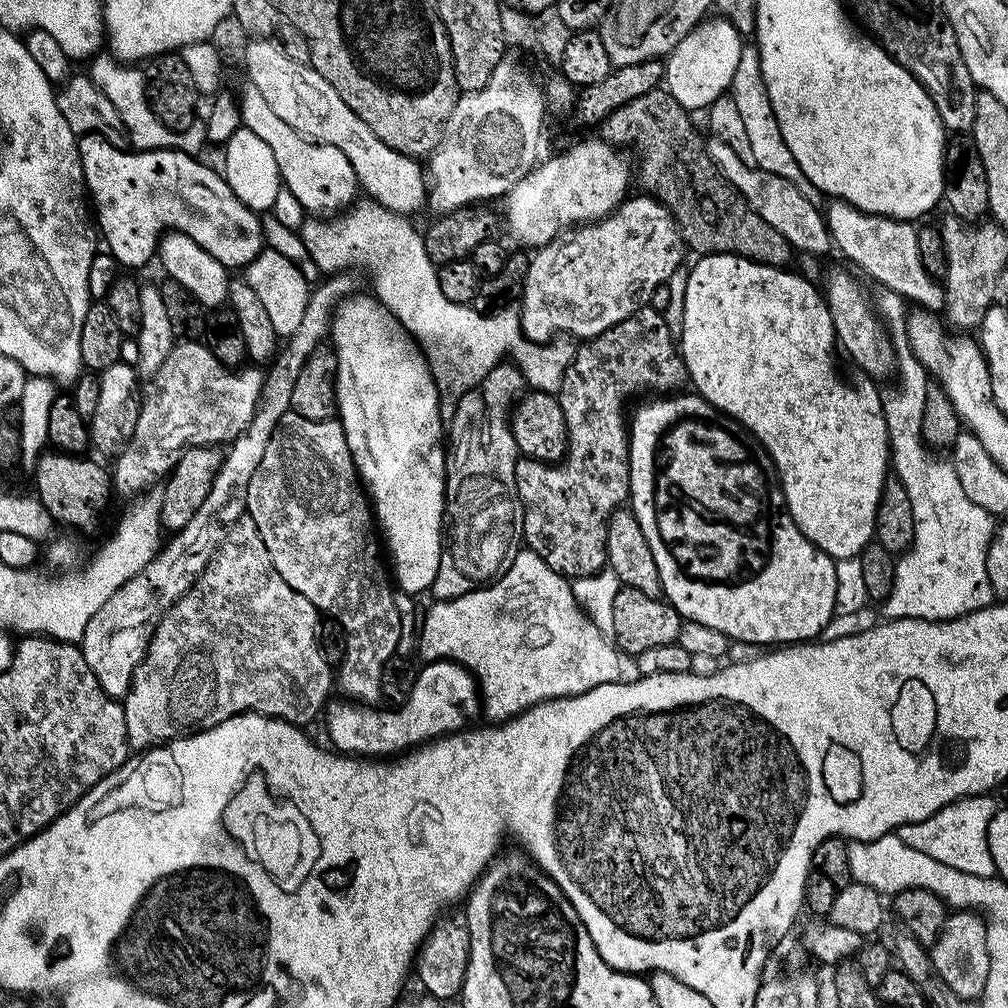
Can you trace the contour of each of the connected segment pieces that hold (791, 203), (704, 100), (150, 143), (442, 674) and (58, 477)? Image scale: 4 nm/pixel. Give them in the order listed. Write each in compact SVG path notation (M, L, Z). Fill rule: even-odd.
M712 138L707 141L707 145L710 158L720 173L739 190L742 198L746 198L748 205L763 220L770 222L770 226L774 226L774 230L778 230L782 238L790 241L797 253L809 252L812 256L820 256L827 248L833 247L825 213L821 209L819 212L814 201L806 198L806 194L802 194L802 190L798 190L794 182L778 178L778 174L764 172L761 168L746 166L724 141Z
M712 19L701 20L666 57L666 91L689 110L707 110L719 96L725 95L731 89L734 70L738 67L742 47L740 32L726 19Z
M97 54L91 57L86 69L98 90L106 94L118 115L124 123L126 140L133 149L153 152L155 148L174 148L182 152L199 153L200 147L205 147L204 124L197 122L191 124L185 132L176 132L166 127L154 114L154 110L148 105L148 95L144 85L144 74L139 67L129 66L127 63L118 62L111 54Z
M434 660L423 665L416 674L416 681L410 690L408 699L399 706L369 706L359 702L353 702L347 698L329 699L322 712L322 721L328 727L327 743L337 753L361 758L392 758L397 754L403 754L421 744L427 744L449 732L458 732L469 727L475 716L479 717L482 712L480 694L475 676L456 664L452 660Z
M48 450L37 460L34 469L34 496L49 511L57 525L66 524L80 532L92 532L99 526L108 508L108 499L114 496L114 480L109 469L107 472L99 464L99 459L87 460L86 457L84 454Z

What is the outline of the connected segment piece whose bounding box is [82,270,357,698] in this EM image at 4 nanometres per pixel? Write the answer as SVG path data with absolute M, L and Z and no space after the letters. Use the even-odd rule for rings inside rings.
M340 270L321 279L311 289L302 323L298 325L298 330L294 330L292 336L287 337L285 344L288 345L285 348L283 345L271 361L270 367L265 373L264 386L254 418L250 418L250 426L246 426L246 430L240 437L227 445L224 461L220 464L218 474L212 479L210 494L206 494L206 502L202 502L202 506L198 506L194 518L190 518L190 522L186 522L186 526L171 537L172 541L169 544L167 541L157 552L156 557L142 571L134 574L134 578L130 578L130 582L126 582L114 594L110 594L110 598L103 604L102 610L98 610L98 614L94 614L94 618L90 618L84 631L82 651L90 670L94 670L94 678L98 678L98 682L107 696L123 698L128 695L128 688L132 684L132 675L136 673L136 667L140 665L146 654L160 617L186 595L190 586L194 586L194 582L202 574L202 570L206 570L210 558L218 550L222 538L228 532L228 527L237 518L245 515L247 508L244 507L248 504L248 495L253 491L250 486L250 478L254 478L254 470L258 470L258 462L266 459L266 446L270 446L274 426L278 426L278 422L291 409L290 398L294 395L294 385L298 374L302 374L302 366L306 366L306 358L310 358L310 354L315 348L319 348L325 343L330 332L330 321L336 305L357 291L356 280L352 276L355 275L351 271Z

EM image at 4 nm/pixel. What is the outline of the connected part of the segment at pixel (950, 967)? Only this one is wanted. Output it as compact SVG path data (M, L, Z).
M956 910L945 919L936 941L930 945L934 970L958 994L958 998L972 1002L984 995L986 977L990 974L990 950L986 946L984 917L972 910Z

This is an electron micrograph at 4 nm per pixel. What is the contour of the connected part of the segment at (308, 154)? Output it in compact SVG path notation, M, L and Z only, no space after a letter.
M251 86L245 87L244 93L239 93L240 119L243 127L248 128L274 153L274 162L278 162L280 179L283 187L301 204L302 207L316 218L332 218L345 211L357 199L358 185L354 166L350 166L350 158L338 150L338 146L318 144L308 139L301 132L295 132L270 106L266 98L258 94L258 90Z

